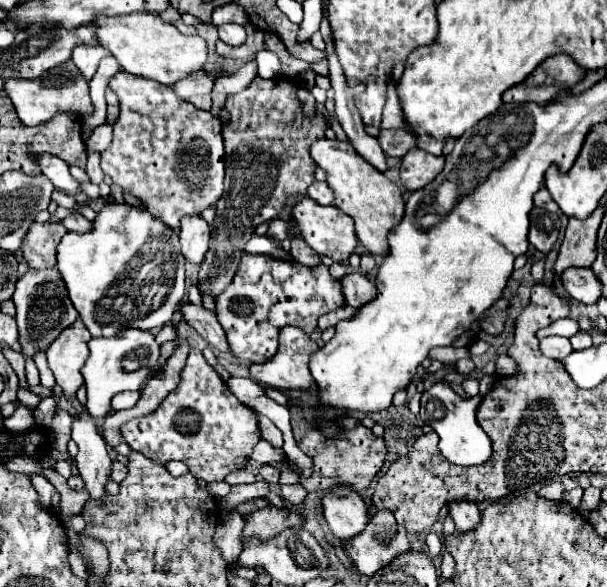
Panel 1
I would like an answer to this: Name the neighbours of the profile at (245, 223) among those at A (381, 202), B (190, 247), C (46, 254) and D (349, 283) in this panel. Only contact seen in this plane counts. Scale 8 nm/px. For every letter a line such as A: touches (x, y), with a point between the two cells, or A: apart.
A: touches (310, 152)
B: touches (208, 246)
C: apart
D: apart

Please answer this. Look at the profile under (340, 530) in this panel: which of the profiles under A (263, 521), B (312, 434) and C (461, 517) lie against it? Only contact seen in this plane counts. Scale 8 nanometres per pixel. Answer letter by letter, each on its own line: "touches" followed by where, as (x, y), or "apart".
A: apart
B: touches (342, 484)
C: apart

